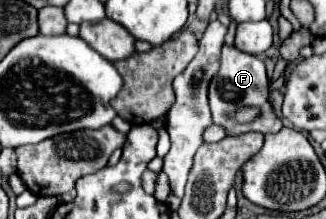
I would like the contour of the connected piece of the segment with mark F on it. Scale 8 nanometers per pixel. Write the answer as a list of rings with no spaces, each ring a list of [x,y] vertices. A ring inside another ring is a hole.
[[[222,46],[222,56],[220,56],[220,70],[214,74],[214,78],[210,80],[208,86],[208,100],[210,100],[210,110],[212,110],[212,122],[222,126],[226,130],[226,136],[238,136],[238,134],[246,134],[246,132],[280,132],[282,130],[282,122],[280,118],[274,114],[272,104],[268,102],[268,78],[266,78],[266,66],[258,56],[246,54],[236,50],[234,46]],[[244,106],[256,106],[262,110],[262,116],[258,116],[254,122],[250,124],[236,124],[232,120],[226,118],[226,112],[234,112],[238,108]]]

